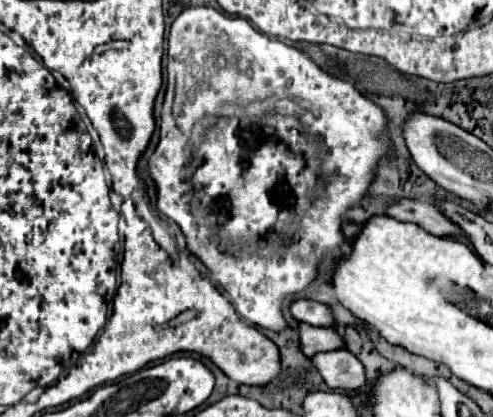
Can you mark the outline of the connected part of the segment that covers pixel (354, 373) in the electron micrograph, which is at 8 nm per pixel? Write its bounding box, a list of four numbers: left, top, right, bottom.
[311,350,365,390]

